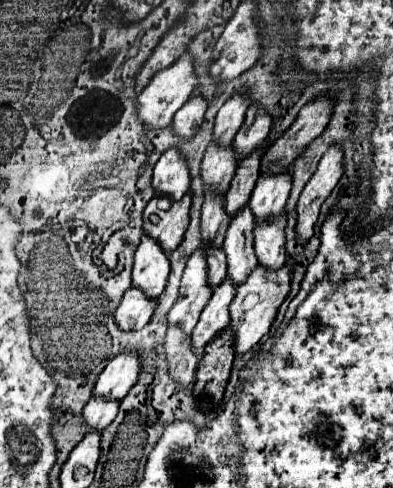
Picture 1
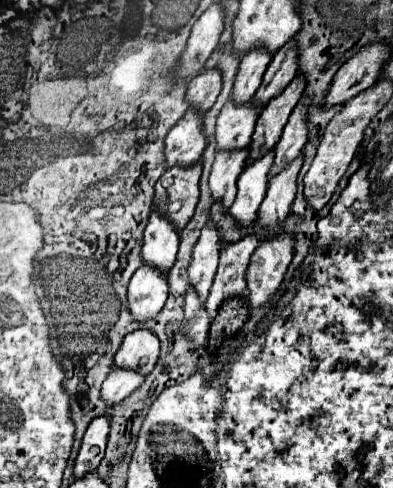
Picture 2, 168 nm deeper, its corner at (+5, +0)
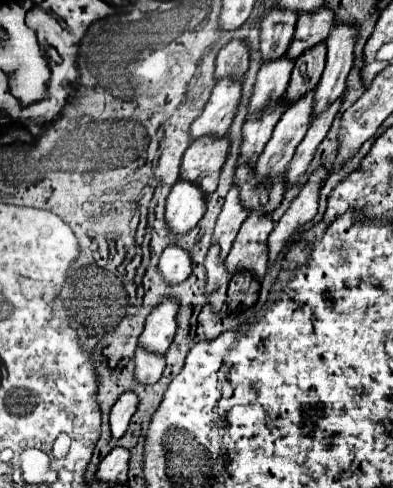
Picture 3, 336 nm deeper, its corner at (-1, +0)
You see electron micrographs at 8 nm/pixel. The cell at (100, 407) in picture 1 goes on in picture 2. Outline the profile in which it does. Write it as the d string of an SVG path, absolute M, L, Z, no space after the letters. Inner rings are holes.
M115 369L113 373L109 373L109 377L103 381L103 387L101 387L101 401L105 401L109 407L121 403L129 393L133 393L139 385L141 385L141 379L145 379L143 375L139 373L133 373L133 371L121 371L121 369Z

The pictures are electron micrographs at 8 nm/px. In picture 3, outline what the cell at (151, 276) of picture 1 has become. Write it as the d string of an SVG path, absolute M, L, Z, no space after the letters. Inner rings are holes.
M179 179L167 197L165 209L171 233L187 233L189 229L193 229L205 215L205 209L207 197L199 189L199 185Z

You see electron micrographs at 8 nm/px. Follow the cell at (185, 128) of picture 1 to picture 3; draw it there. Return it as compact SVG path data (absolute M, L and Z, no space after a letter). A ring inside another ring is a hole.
M231 39L221 47L217 55L217 79L223 77L243 77L249 67L249 45L243 39Z

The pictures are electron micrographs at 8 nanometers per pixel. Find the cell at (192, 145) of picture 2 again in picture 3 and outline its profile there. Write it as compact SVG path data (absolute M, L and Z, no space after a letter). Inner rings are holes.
M223 77L215 85L211 99L205 105L205 111L201 113L201 117L195 119L191 127L193 139L199 139L199 135L209 135L209 133L225 135L229 131L241 99L241 85L243 79L233 79L233 77Z

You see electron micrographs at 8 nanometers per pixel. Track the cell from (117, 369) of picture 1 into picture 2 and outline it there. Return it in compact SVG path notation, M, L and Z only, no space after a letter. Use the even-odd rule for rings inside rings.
M147 329L129 333L113 357L113 369L131 369L149 375L159 357L159 341Z

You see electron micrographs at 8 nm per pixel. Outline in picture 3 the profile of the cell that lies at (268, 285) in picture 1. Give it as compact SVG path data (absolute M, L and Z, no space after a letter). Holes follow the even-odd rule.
M319 165L311 175L309 181L303 185L303 189L299 191L299 195L293 199L293 203L289 205L287 213L281 217L281 221L275 225L275 229L271 231L269 237L269 249L271 249L271 257L269 263L273 263L277 259L277 255L281 253L281 249L287 245L287 241L305 225L309 223L315 213L317 213L317 199L319 199L319 191L323 187L327 179L327 169L323 165Z

